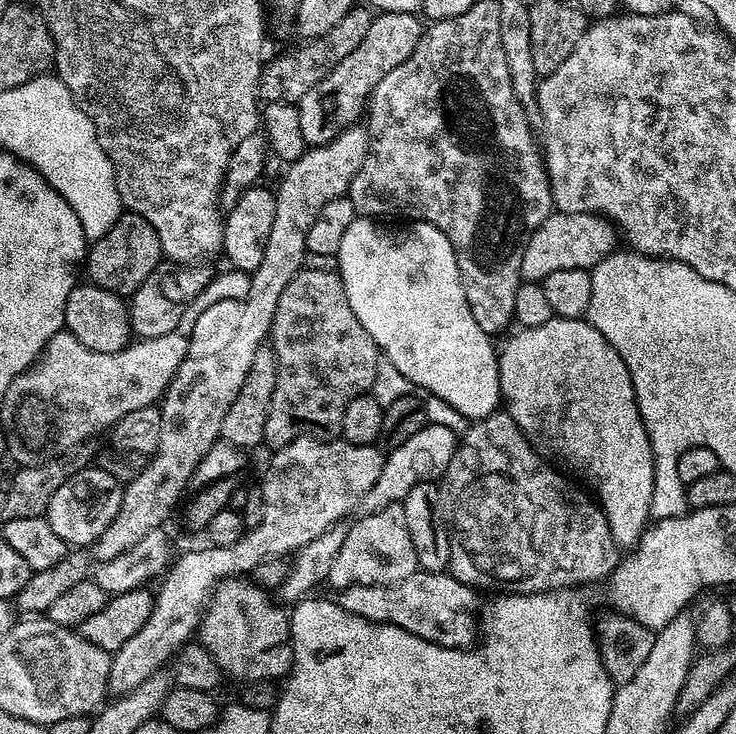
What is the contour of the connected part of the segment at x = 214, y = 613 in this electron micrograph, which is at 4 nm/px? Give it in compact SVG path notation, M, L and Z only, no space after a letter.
M240 574L221 580L212 589L212 597L204 607L204 615L200 617L198 640L212 655L214 662L218 662L225 677L232 679L233 676L236 680L244 680L240 682L276 682L287 677L292 671L292 635L288 625L289 613L283 612L279 608L281 605L268 596L271 595L265 589L257 586L251 578L245 578Z

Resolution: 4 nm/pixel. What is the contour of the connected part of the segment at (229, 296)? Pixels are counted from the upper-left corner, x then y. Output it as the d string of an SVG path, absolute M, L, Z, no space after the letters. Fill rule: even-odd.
M233 268L227 271L209 279L207 286L195 296L194 301L184 307L178 327L170 334L162 334L149 340L133 339L127 348L114 354L90 350L66 330L54 334L54 338L50 338L50 342L44 347L39 363L14 378L14 382L10 382L10 390L6 390L2 408L5 418L12 420L8 441L11 459L16 459L17 465L27 466L38 464L42 460L51 460L54 456L63 456L65 452L71 452L75 445L91 441L90 438L95 432L100 432L103 428L104 431L111 429L113 424L130 414L130 410L153 407L163 397L178 366L182 366L188 352L189 336L199 316L217 302L241 302L249 294L251 273Z

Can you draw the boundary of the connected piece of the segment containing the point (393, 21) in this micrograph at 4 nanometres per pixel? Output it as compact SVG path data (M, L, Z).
M381 12L373 15L370 30L366 30L366 38L362 38L362 42L358 42L355 50L351 54L346 54L346 58L342 58L342 62L338 62L338 66L334 66L334 70L330 70L330 74L326 74L326 78L318 82L318 86L313 86L309 92L302 94L299 104L296 105L305 145L315 146L330 142L345 128L353 127L359 121L356 120L359 116L361 119L365 115L368 97L372 95L374 86L378 86L378 82L382 82L382 78L386 78L386 74L394 70L394 66L402 66L402 62L406 62L406 58L414 54L414 46L418 46L422 31L419 19L421 20L421 17L416 14L397 12Z

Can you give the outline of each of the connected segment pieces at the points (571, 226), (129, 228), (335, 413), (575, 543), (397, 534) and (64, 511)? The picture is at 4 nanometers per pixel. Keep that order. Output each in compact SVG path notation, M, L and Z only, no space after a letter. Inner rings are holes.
M553 211L534 230L530 242L526 242L526 250L522 250L521 277L528 282L542 282L554 270L595 269L602 258L617 251L616 236L618 240L618 229L606 216Z
M125 211L106 230L101 240L95 241L86 252L86 269L88 268L87 279L97 284L102 290L110 290L114 294L125 298L131 297L132 293L150 278L150 274L162 262L162 253L158 234L154 234L154 226L146 222L138 214Z
M301 268L294 278L290 278L286 290L282 290L282 298L278 298L278 310L274 310L270 347L276 359L276 381L274 398L270 398L270 410L266 414L264 444L275 450L299 436L312 436L315 440L337 439L347 404L371 393L376 367L382 359L374 338L366 334L362 322L358 322L354 310L350 310L350 298L346 298L339 271Z
M497 410L491 416L469 423L466 431L459 437L454 458L450 458L450 466L446 466L443 476L439 477L440 486L440 513L448 531L450 542L450 558L448 566L450 574L458 582L468 584L471 588L496 588L500 594L523 594L525 592L554 592L557 590L572 590L576 584L592 584L595 580L603 581L611 575L616 565L622 559L621 549L614 542L614 534L610 534L610 522L606 522L606 514L601 510L599 503L583 487L575 488L569 477L563 471L557 470L545 457L541 456L532 443L522 434L522 430L509 416L507 411Z
M403 503L390 504L377 512L364 512L361 517L347 525L348 533L342 550L334 558L334 566L330 566L327 583L339 590L351 584L397 584L414 575L418 565L410 530L406 530Z
M89 466L81 472L75 472L66 478L66 482L62 482L62 486L58 486L54 498L50 498L46 519L54 528L54 534L58 534L58 538L62 538L65 544L91 546L100 537L102 530L110 526L121 502L122 484L106 470Z

